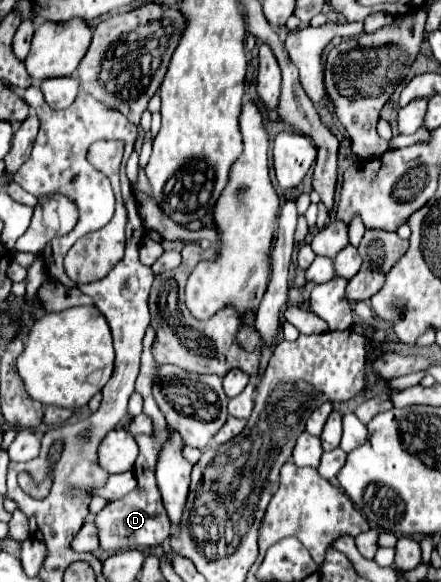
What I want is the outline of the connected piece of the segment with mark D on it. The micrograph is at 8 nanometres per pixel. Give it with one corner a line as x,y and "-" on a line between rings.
147,331
145,339
143,339
143,355
141,355
141,371
135,383
135,391
143,395
143,413
149,415
155,423
155,437
147,437
147,435
139,435
135,437
137,445
139,445
139,457
135,461
133,473
137,477
137,489
131,491
129,495
125,495
123,499
117,499
113,503
109,503
103,511
97,513
95,523
99,527
99,539
101,539
101,547
103,549
137,549
137,547
153,547
153,545
161,545
169,535
171,535
171,523
167,517
167,511
161,503
161,495
157,491
157,483
155,483
155,461
157,461
157,453
161,449
161,443
167,437
167,421
163,417
163,413
159,411
155,399
153,399
153,381
157,377
157,361
153,359
151,353
151,345
155,339
155,331

